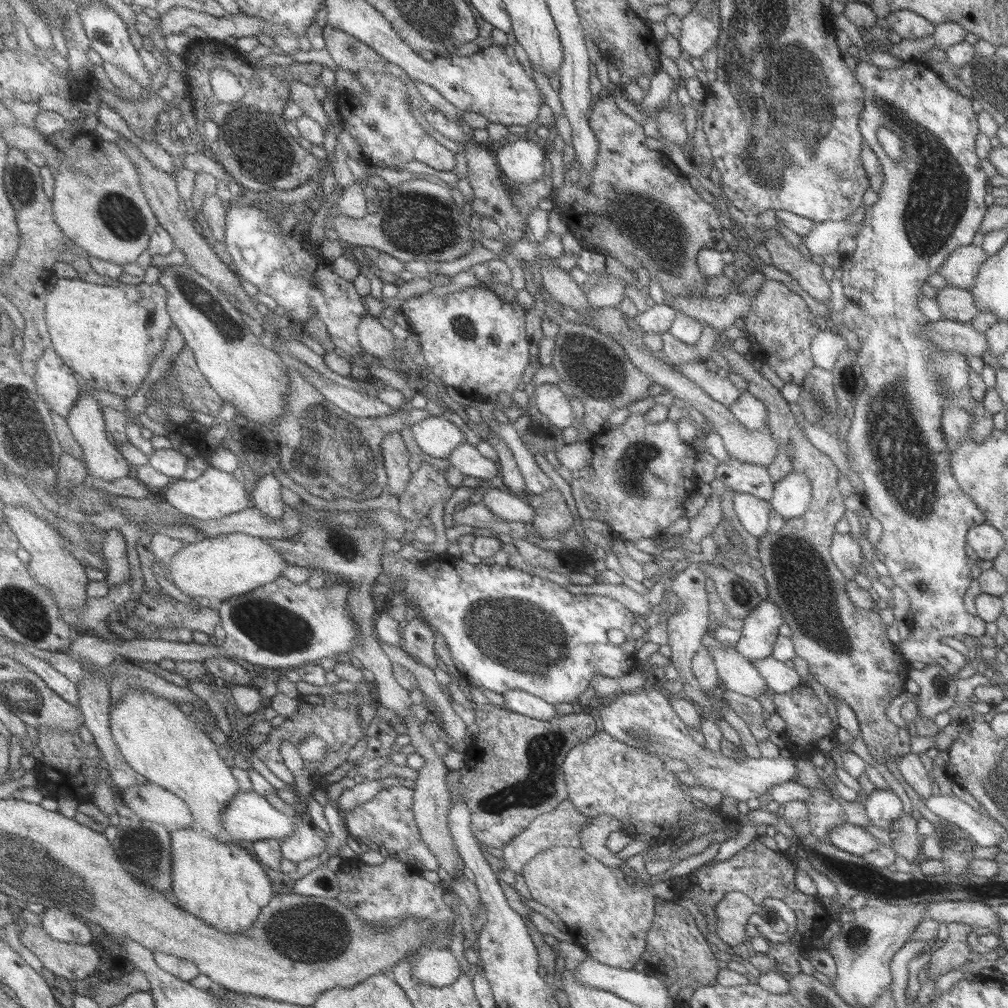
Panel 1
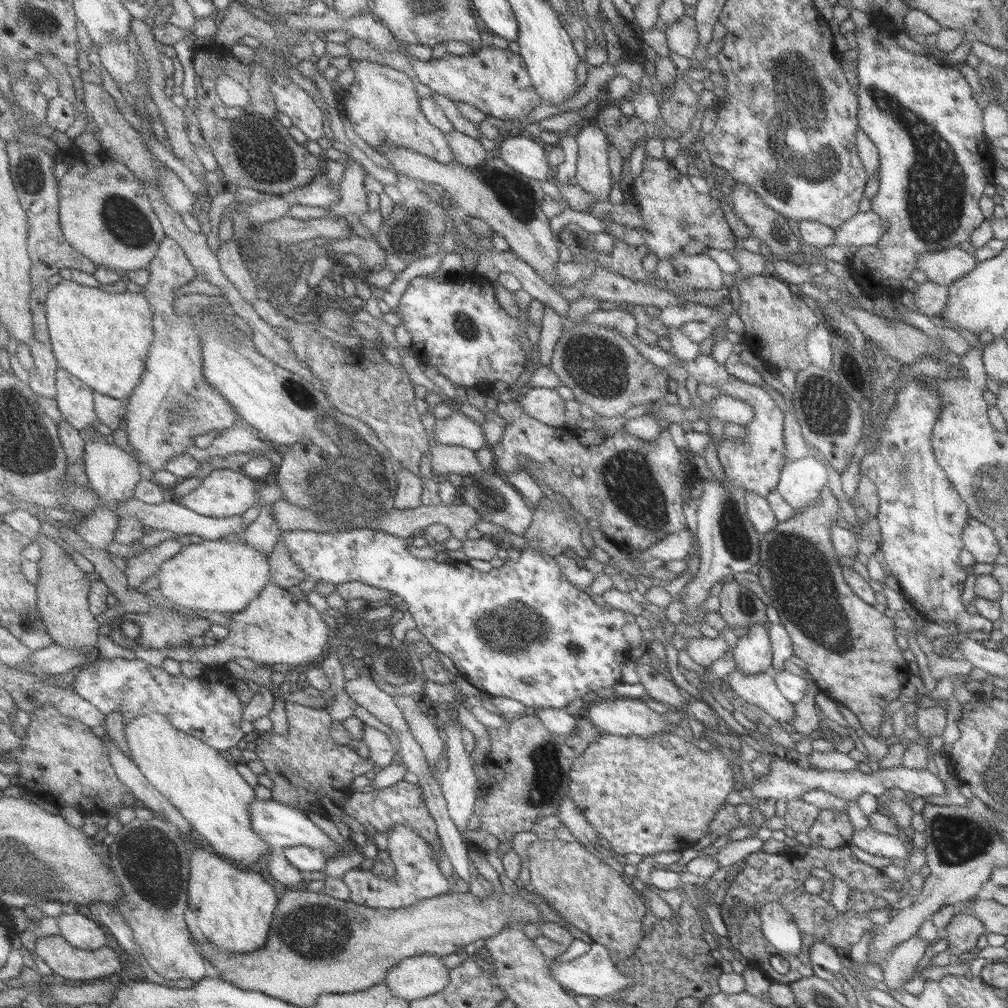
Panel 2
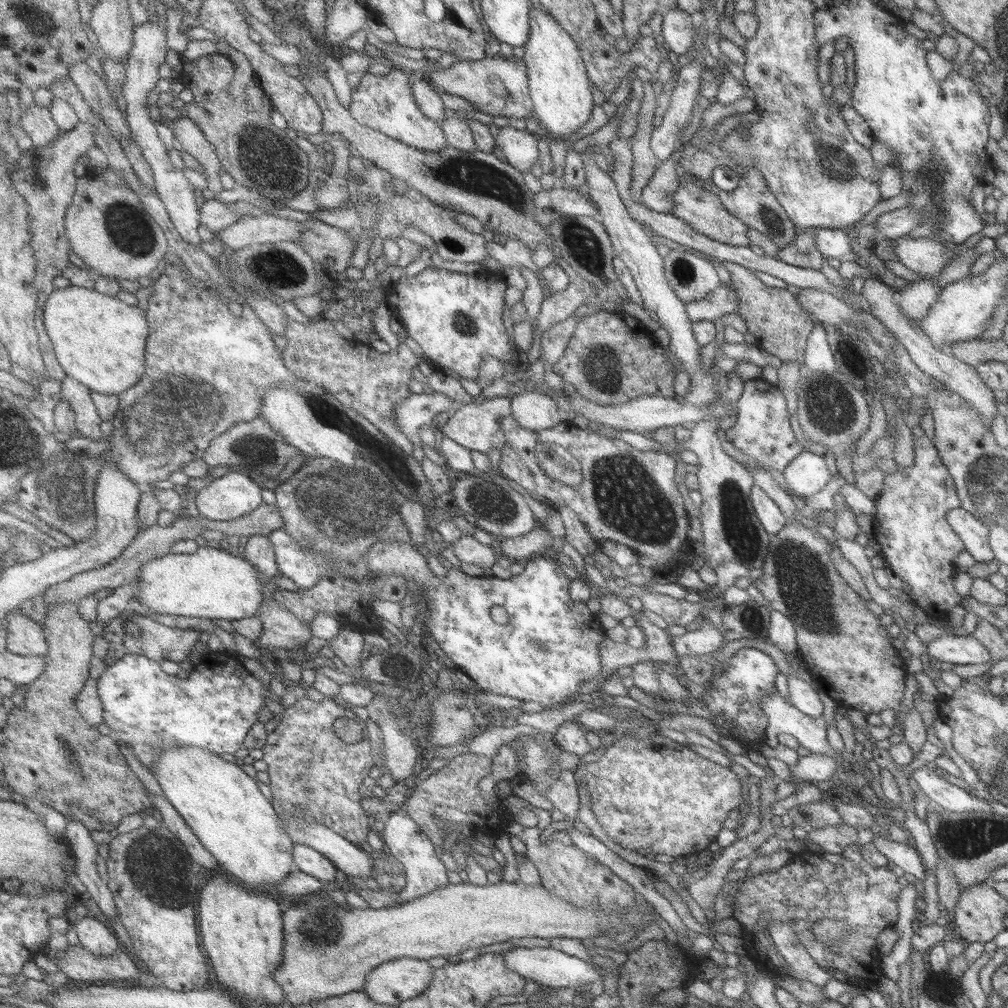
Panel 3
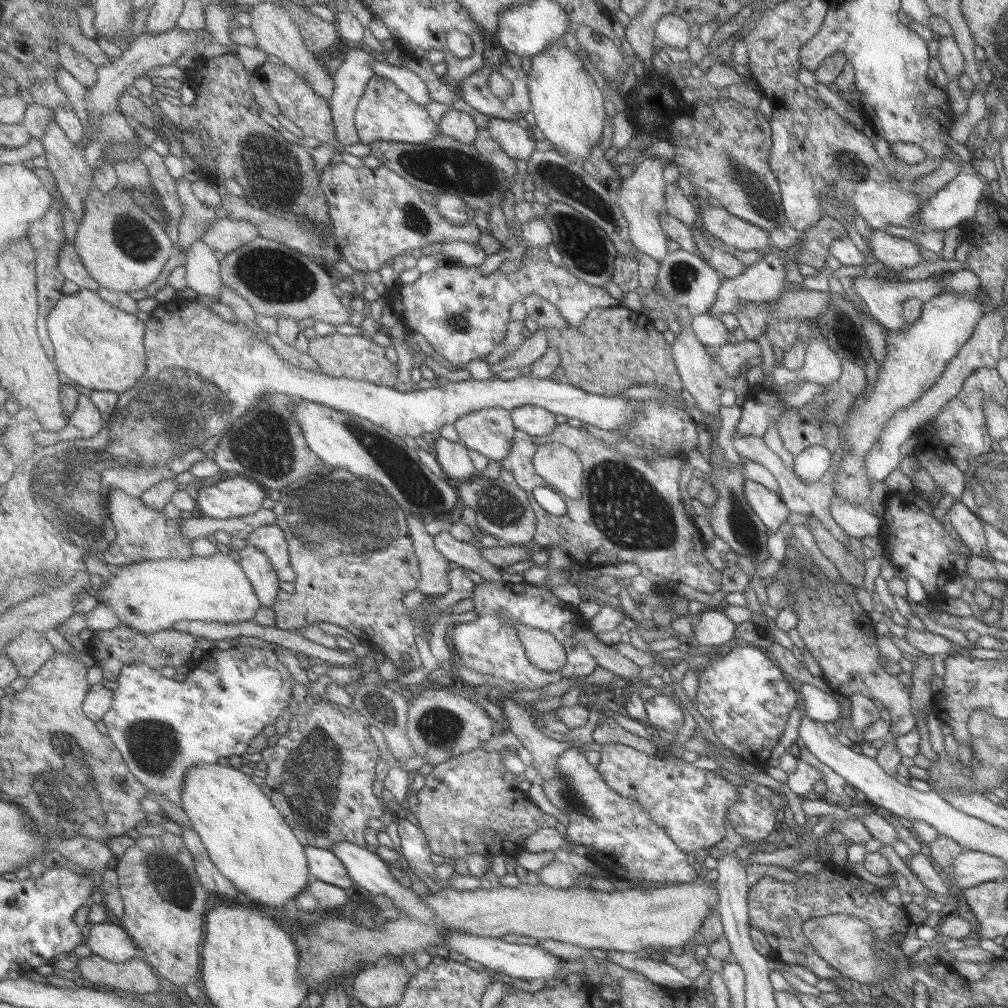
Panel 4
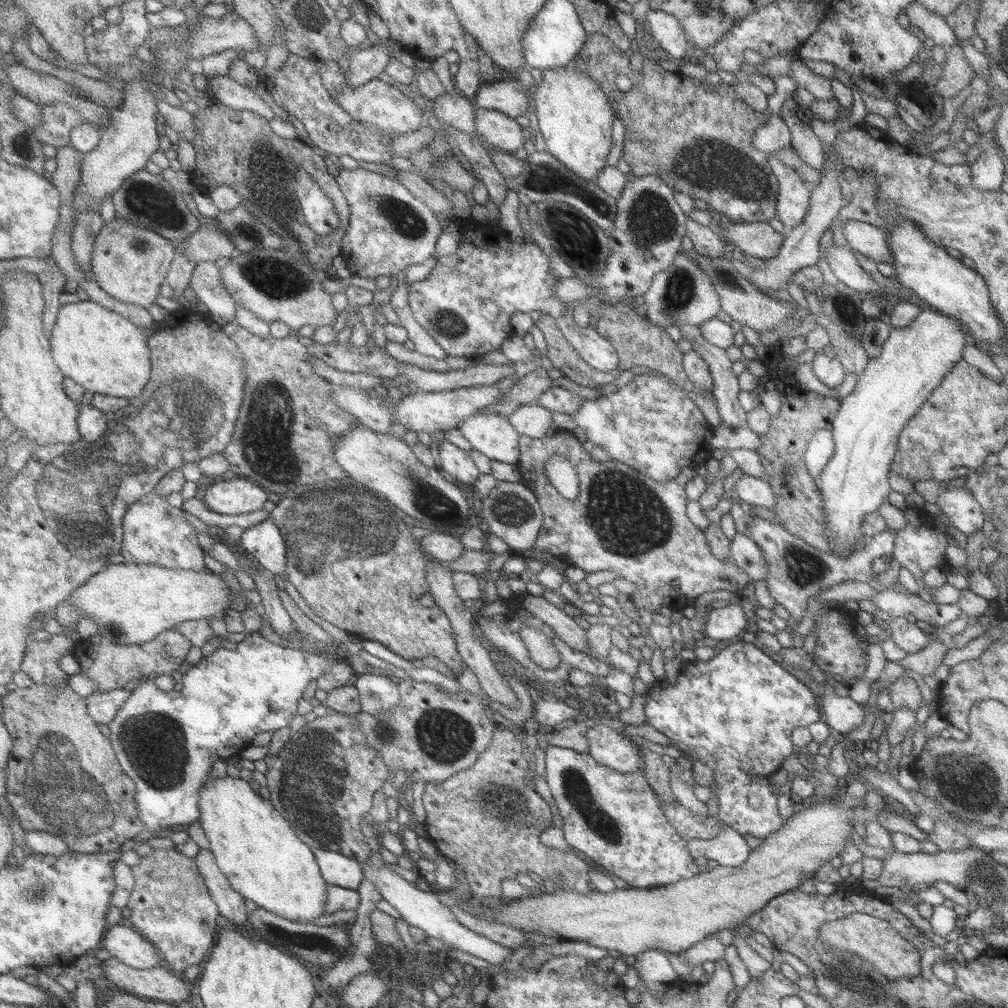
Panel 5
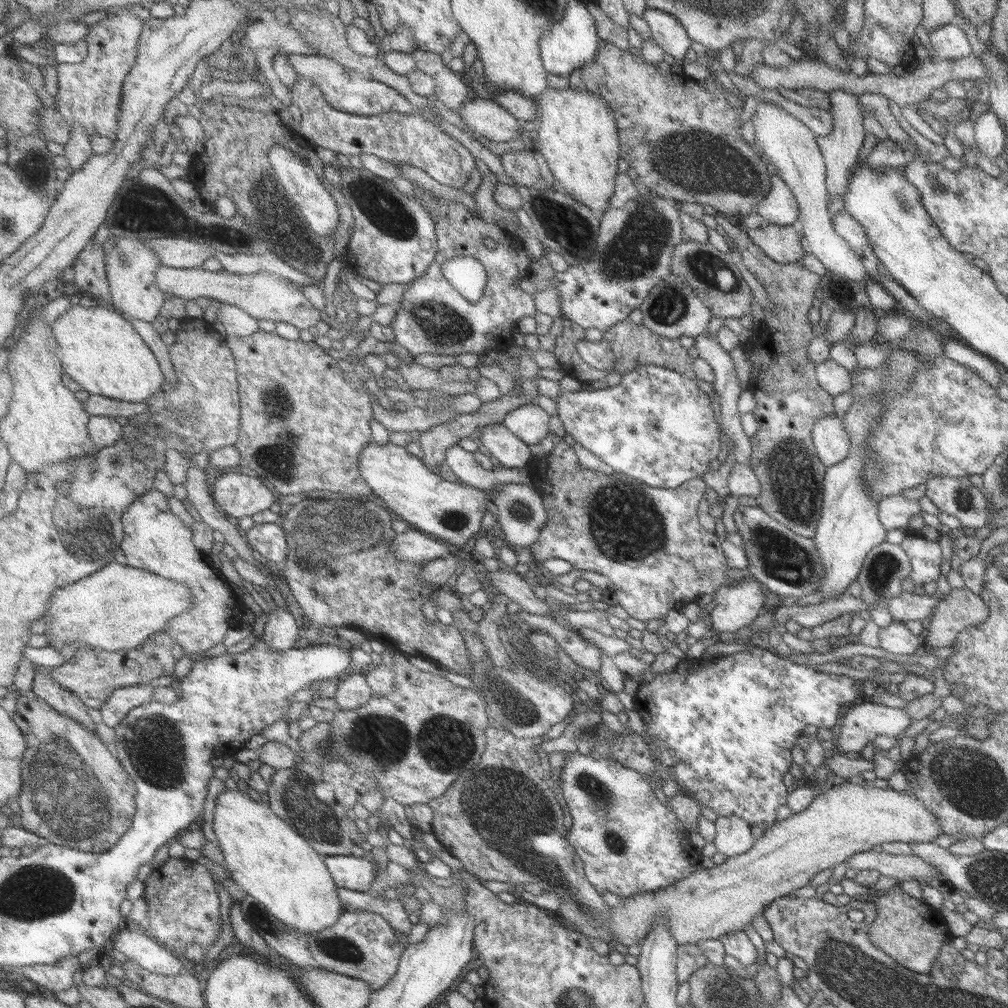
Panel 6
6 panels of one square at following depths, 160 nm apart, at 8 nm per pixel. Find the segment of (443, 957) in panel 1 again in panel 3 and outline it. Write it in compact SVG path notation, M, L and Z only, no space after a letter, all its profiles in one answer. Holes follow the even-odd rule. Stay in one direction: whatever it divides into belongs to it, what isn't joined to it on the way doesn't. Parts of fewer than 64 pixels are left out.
M401 958L378 966L368 976L363 990L377 1004L399 1006L423 994L435 976L435 968L425 960Z

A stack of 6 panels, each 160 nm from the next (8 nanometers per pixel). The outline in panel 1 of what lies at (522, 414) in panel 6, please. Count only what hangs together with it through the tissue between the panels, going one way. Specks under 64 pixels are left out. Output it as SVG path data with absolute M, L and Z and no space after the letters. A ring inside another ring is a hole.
M543 384L535 387L532 397L541 414L548 418L550 426L565 430L575 426L576 417L569 397L555 384Z

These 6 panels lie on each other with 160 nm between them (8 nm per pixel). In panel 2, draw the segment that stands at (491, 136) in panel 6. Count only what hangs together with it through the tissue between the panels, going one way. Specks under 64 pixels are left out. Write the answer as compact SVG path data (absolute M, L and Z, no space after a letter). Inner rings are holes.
M521 135L509 136L499 144L499 147L500 157L512 166L513 170L538 181L553 179L549 168L548 152L535 140Z

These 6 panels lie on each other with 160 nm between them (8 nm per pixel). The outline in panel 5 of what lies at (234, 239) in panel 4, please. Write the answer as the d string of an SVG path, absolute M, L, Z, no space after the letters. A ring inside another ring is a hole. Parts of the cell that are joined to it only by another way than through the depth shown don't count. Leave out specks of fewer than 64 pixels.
M203 218L201 229L187 239L183 248L185 257L195 262L196 266L199 263L214 263L223 256L231 260L237 251L235 243L211 218Z

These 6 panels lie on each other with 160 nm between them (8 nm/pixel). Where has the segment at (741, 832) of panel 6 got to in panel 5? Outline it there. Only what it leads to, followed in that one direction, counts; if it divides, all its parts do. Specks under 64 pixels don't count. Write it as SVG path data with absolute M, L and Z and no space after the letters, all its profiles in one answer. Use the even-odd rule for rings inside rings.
M718 819L717 823L721 825L721 830L715 838L711 838L711 840L692 838L686 841L685 847L689 856L692 858L702 856L725 868L739 866L748 858L749 847L739 832L731 830L729 826L719 822Z

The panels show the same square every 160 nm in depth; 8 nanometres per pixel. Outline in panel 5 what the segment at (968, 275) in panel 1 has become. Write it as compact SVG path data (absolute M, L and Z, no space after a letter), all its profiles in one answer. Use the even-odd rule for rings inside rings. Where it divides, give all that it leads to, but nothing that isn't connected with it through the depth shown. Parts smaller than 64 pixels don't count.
M847 220L841 227L841 234L838 238L851 251L865 256L870 262L893 264L889 247L887 247L887 234L875 226Z

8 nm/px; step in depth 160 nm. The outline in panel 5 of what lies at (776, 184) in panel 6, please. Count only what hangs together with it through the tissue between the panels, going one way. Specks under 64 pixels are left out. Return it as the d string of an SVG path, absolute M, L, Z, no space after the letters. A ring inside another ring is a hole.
M774 152L766 159L771 174L776 178L777 200L775 200L775 218L783 225L784 230L791 230L805 216L809 206L809 186L789 166L773 157Z

